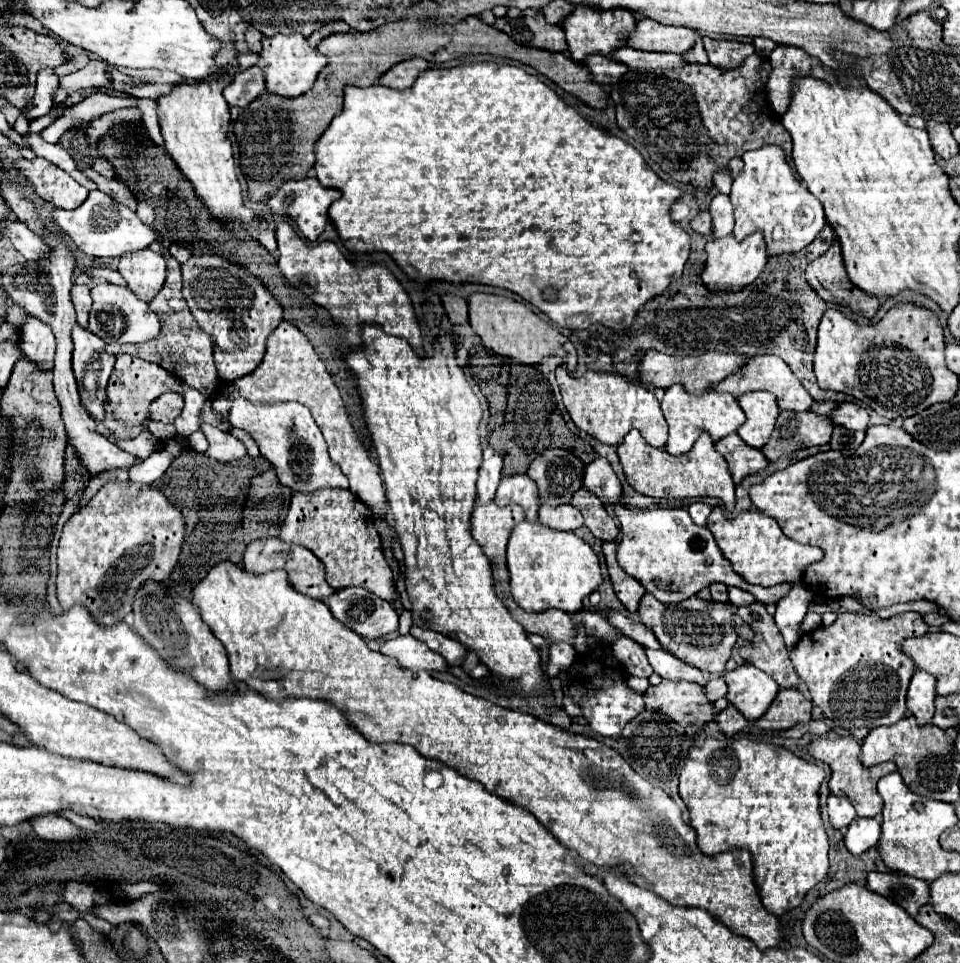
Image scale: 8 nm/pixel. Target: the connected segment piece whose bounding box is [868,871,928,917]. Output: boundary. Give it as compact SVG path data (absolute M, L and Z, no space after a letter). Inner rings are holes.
M878 873L868 875L868 889L898 903L908 915L916 917L918 909L928 903L926 881L914 879L902 873Z

